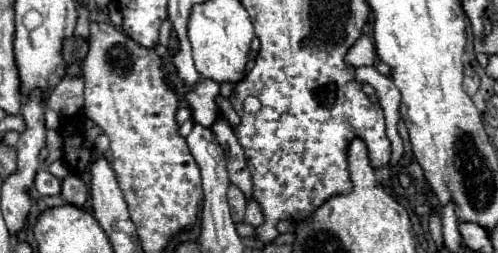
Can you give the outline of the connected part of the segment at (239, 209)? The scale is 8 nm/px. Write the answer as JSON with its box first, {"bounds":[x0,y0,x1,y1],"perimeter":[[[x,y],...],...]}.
{"bounds":[228,185,246,223],"perimeter":[[[236,185],[228,187],[228,205],[230,205],[230,211],[232,211],[232,221],[234,223],[242,223],[244,221],[246,199],[244,199],[242,191]]]}

